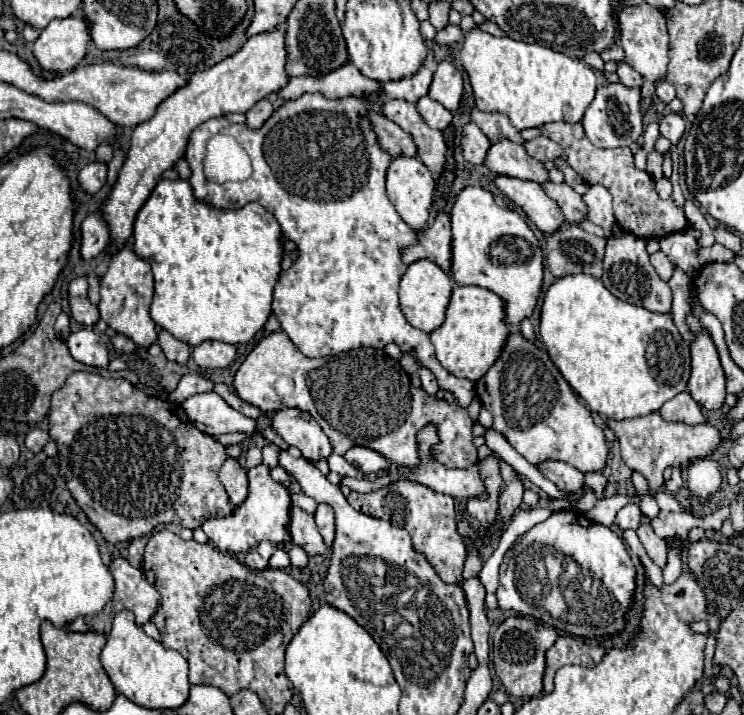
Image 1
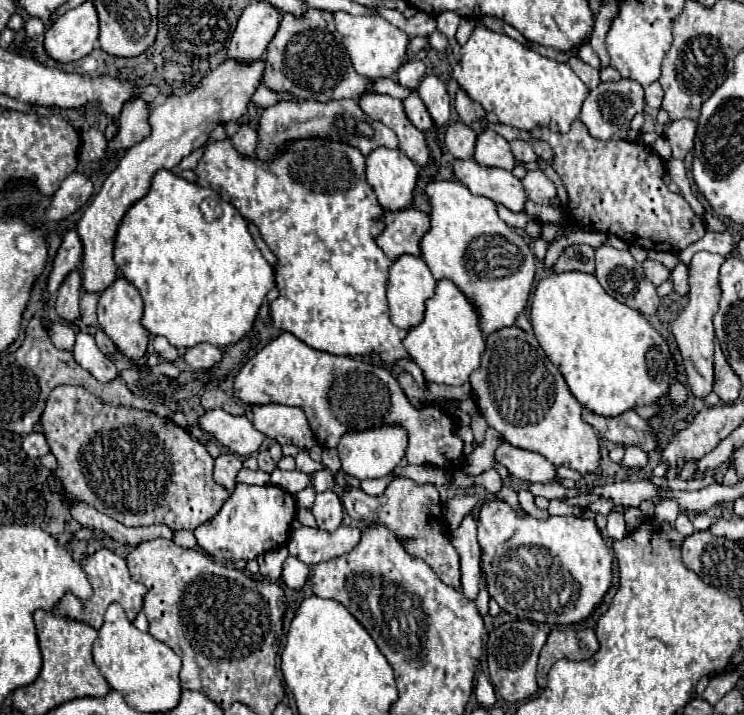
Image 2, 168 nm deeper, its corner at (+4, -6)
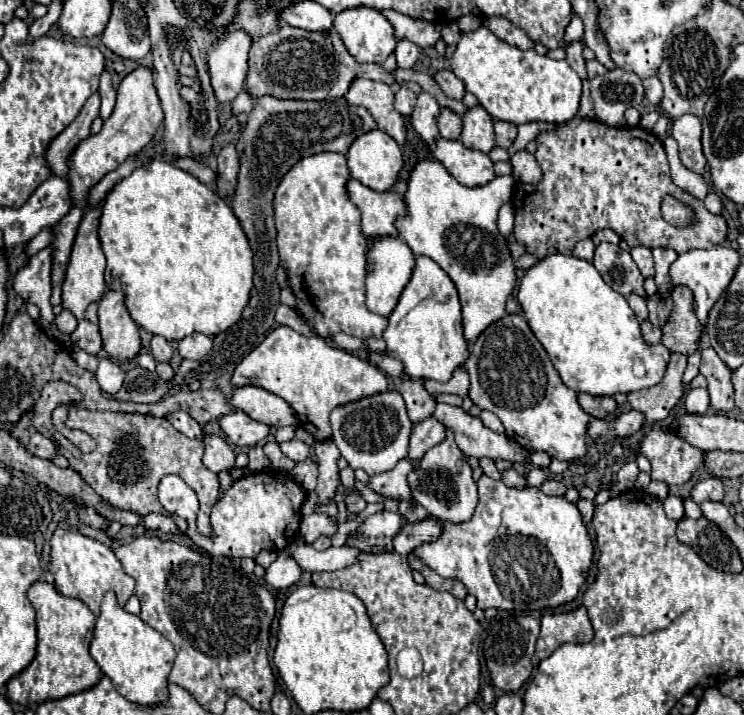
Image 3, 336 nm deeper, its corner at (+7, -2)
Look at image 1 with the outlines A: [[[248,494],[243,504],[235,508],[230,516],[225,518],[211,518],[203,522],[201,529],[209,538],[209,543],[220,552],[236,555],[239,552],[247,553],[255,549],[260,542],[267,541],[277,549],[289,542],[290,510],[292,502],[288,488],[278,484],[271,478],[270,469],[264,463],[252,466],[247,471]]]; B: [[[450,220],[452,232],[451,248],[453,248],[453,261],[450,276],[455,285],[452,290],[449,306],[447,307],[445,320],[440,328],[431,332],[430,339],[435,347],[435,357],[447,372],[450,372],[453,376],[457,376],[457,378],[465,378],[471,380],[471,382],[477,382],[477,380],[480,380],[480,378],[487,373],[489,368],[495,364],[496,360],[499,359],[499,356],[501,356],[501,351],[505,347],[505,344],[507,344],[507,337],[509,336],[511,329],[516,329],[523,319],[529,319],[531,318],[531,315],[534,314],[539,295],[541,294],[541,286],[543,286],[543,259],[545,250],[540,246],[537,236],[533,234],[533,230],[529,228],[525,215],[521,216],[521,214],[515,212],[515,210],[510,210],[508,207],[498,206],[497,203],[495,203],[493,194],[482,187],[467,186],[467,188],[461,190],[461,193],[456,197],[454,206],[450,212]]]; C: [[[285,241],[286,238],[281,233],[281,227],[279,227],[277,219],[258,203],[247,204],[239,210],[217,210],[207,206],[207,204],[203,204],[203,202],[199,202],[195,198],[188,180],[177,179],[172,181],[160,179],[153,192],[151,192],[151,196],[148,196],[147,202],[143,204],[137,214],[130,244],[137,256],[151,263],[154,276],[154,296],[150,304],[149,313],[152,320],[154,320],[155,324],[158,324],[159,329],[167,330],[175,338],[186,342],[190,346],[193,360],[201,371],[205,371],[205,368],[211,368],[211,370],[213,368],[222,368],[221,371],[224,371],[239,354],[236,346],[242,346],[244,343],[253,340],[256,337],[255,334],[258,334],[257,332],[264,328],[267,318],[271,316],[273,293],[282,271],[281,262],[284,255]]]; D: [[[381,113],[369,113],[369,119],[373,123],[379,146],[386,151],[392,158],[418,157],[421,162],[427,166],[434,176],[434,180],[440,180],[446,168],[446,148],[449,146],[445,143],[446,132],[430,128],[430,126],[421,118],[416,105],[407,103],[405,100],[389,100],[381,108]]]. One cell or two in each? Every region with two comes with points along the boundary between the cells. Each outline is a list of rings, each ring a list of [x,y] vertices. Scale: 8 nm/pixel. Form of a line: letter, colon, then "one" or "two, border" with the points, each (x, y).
A: one
B: two, border (455, 284), (478, 285), (494, 291), (506, 304), (505, 321), (511, 328)
C: two, border (236, 345), (207, 339), (191, 348)
D: two, border (382, 115), (394, 121), (412, 138), (416, 145), (418, 156)

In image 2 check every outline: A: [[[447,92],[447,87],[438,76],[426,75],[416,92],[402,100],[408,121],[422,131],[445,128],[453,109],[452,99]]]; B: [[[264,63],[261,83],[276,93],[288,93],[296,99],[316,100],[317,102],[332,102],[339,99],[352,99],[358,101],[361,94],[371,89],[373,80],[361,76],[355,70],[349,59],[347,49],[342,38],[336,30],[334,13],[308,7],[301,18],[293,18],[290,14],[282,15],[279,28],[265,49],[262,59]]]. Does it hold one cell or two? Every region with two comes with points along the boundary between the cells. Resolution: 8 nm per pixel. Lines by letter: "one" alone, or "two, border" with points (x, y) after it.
A: two, border (416, 92), (426, 108), (434, 127)
B: one

